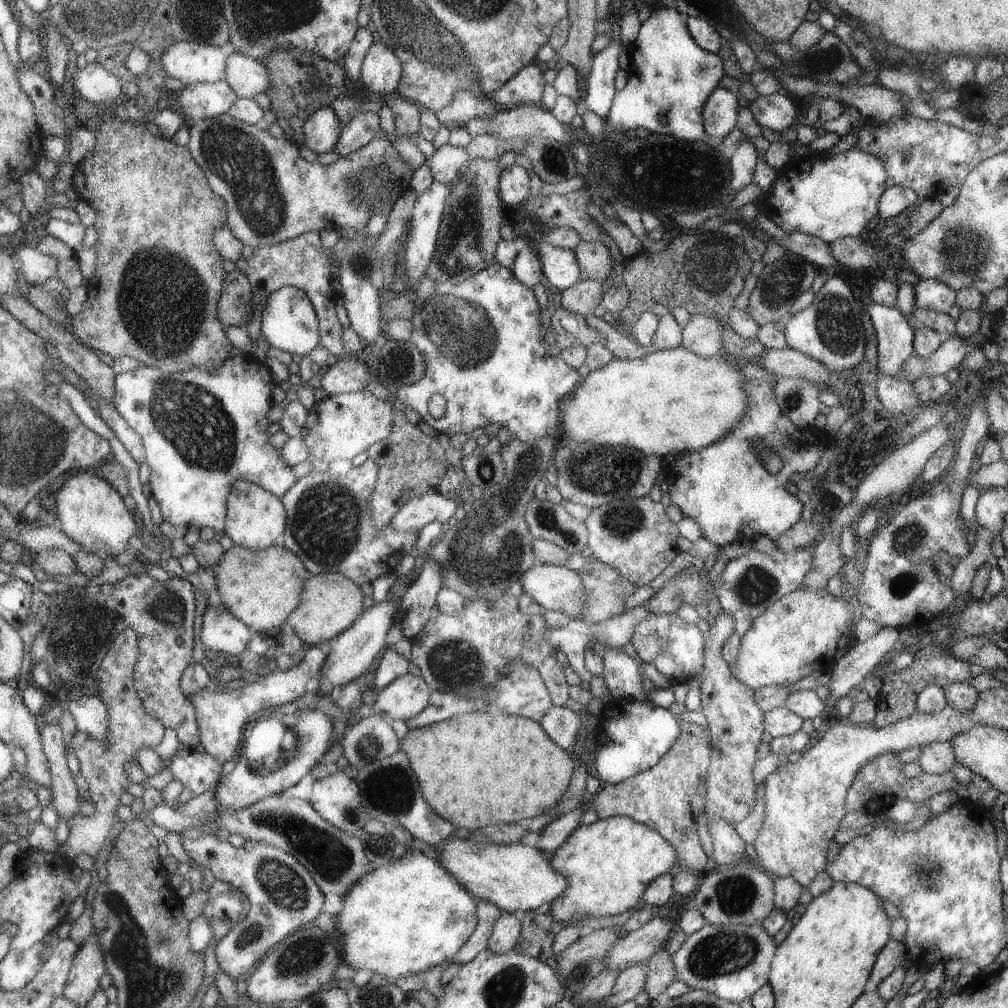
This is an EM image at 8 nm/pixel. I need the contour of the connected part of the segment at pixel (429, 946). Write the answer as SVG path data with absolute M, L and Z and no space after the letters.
M412 847L399 860L376 867L363 876L342 901L343 908L336 920L339 920L339 930L345 936L344 962L356 971L371 970L391 982L400 976L425 972L435 968L436 964L453 960L453 956L468 943L476 925L476 897L456 876L445 870L438 858L429 858L425 852Z

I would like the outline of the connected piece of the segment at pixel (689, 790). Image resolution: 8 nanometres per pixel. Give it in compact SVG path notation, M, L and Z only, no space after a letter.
M679 717L677 719L678 735L673 746L651 768L637 772L637 774L633 774L633 776L617 782L617 784L601 785L590 808L594 808L593 812L597 812L599 819L615 815L624 816L658 832L661 838L673 846L675 869L685 869L701 876L707 857L699 845L696 820L701 816L705 802L705 775L708 759L711 755L708 744L709 734L705 727L688 723Z

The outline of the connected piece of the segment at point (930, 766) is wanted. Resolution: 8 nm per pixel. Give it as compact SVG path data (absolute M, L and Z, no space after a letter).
M935 741L923 745L915 764L921 768L921 773L943 774L951 770L956 762L953 748L948 741Z

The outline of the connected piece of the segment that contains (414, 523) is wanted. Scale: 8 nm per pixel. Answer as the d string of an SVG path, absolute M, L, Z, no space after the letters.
M439 491L429 492L428 495L415 496L401 507L391 526L401 532L415 532L418 535L429 522L438 520L450 524L463 510L454 500L444 497Z

